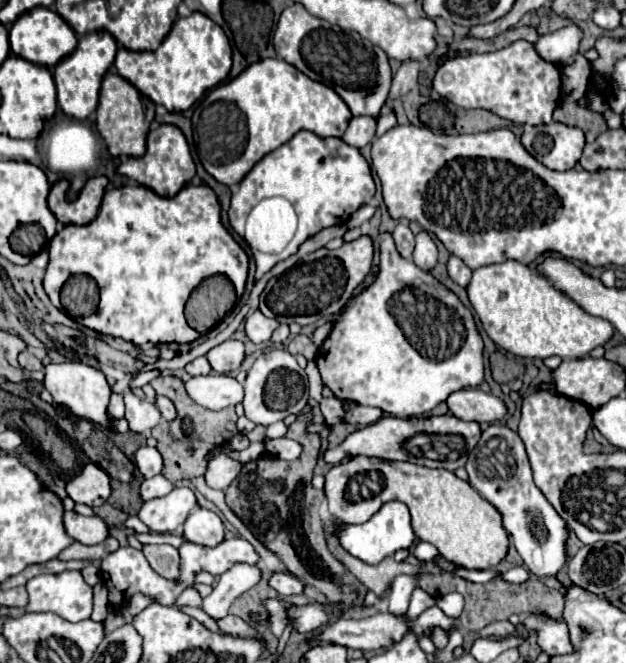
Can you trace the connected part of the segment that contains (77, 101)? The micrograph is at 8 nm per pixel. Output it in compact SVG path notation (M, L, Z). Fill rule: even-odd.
M94 31L94 33L84 35L80 39L76 51L70 57L62 59L54 67L52 73L54 73L54 83L56 83L56 89L58 89L58 105L62 107L62 111L68 117L86 119L92 111L96 111L100 85L102 85L102 79L104 79L106 71L114 63L116 51L118 51L118 43L116 43L116 39L110 33Z

